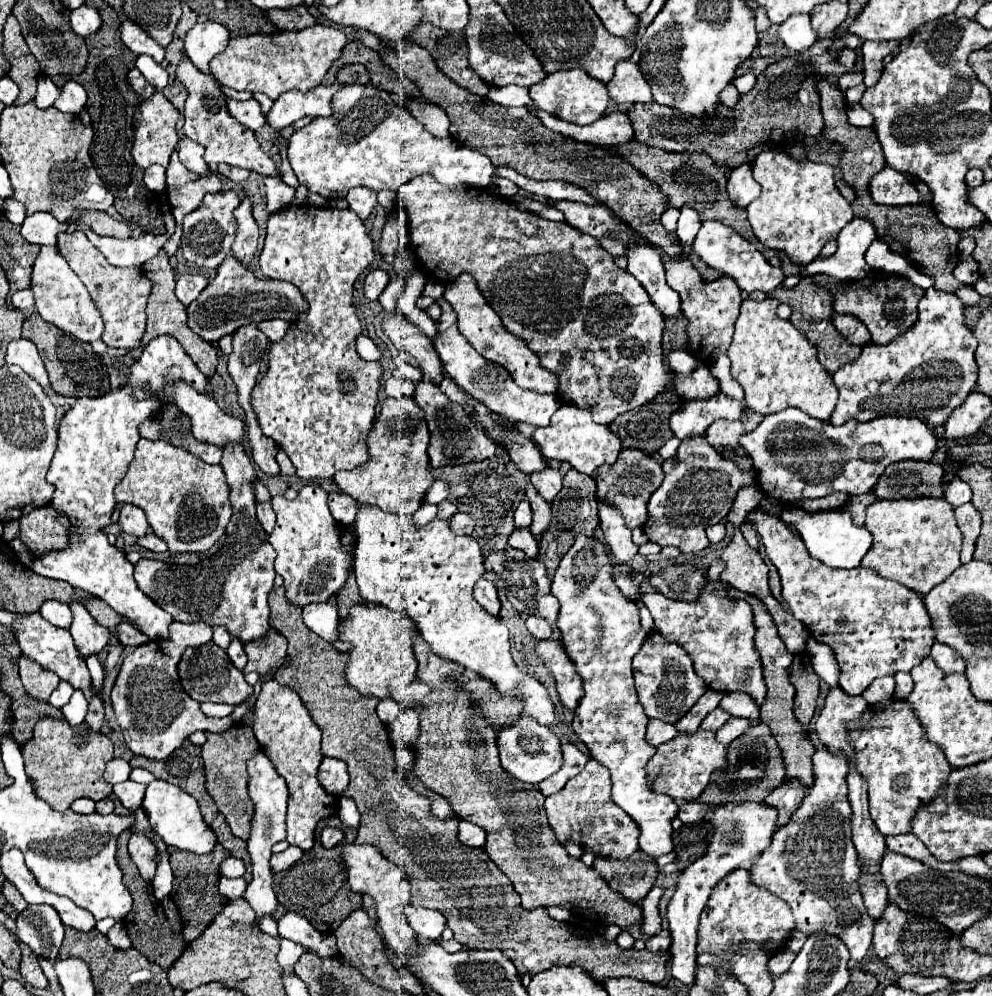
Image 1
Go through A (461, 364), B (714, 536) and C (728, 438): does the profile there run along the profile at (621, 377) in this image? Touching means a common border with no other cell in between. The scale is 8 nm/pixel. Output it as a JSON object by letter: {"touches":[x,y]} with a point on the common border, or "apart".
{"A":{"touches":[559,399]},"B":"apart","C":"apart"}

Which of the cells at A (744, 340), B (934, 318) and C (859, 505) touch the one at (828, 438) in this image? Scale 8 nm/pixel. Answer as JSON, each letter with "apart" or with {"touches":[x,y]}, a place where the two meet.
{"A":{"touches":[798,409]},"B":{"touches":[883,415]},"C":{"touches":[861,494]}}

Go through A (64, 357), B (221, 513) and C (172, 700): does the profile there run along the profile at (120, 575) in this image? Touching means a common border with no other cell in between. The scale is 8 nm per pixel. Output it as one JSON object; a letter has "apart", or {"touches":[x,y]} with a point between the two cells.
{"A":{"touches":[94,396]},"B":{"touches":[126,471]},"C":{"touches":[164,638]}}

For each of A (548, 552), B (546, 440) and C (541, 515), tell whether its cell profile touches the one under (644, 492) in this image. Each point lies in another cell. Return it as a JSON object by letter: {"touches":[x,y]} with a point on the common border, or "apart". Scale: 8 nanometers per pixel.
{"A":{"touches":[595,488]},"B":{"touches":[606,464]},"C":"apart"}

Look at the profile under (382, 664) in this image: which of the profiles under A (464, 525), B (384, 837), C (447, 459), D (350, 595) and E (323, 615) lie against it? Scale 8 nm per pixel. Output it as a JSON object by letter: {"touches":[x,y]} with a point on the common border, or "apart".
{"A":"apart","B":{"touches":[352,686]},"C":"apart","D":{"touches":[352,607]},"E":{"touches":[342,638]}}

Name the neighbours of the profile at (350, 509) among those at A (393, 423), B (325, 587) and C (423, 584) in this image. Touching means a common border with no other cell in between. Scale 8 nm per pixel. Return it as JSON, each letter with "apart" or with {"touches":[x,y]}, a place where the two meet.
{"A":{"touches":[348,495]},"B":{"touches":[332,514]},"C":{"touches":[356,513]}}

